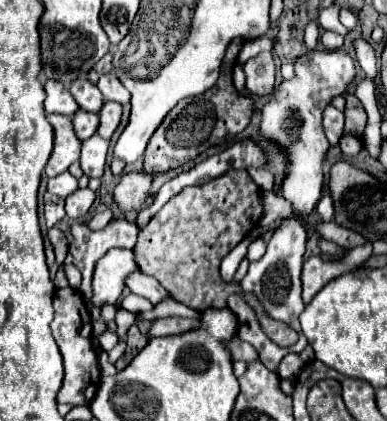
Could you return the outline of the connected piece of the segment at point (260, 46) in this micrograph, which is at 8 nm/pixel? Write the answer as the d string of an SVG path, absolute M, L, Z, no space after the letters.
M261 36L261 38L257 38L257 40L245 40L245 44L241 46L241 52L239 52L239 56L237 56L237 64L247 62L249 58L257 56L259 52L271 50L271 46L273 46L273 40L267 38L267 36Z

